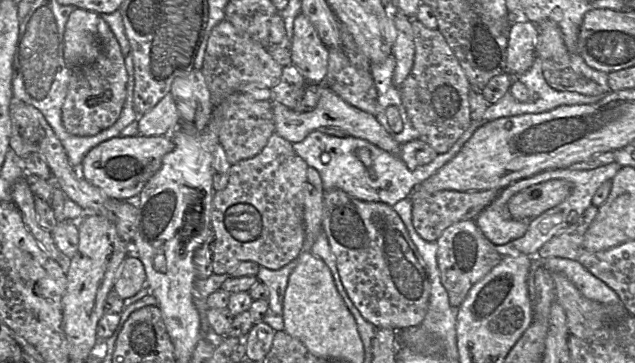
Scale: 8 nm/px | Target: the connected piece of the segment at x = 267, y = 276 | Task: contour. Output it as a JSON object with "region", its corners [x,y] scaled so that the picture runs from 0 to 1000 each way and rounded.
{"region":[[[469,711],[461,713],[449,733],[436,744],[408,736],[403,752],[405,769],[420,793],[424,860],[444,871],[446,821],[460,744],[468,733]]]}

